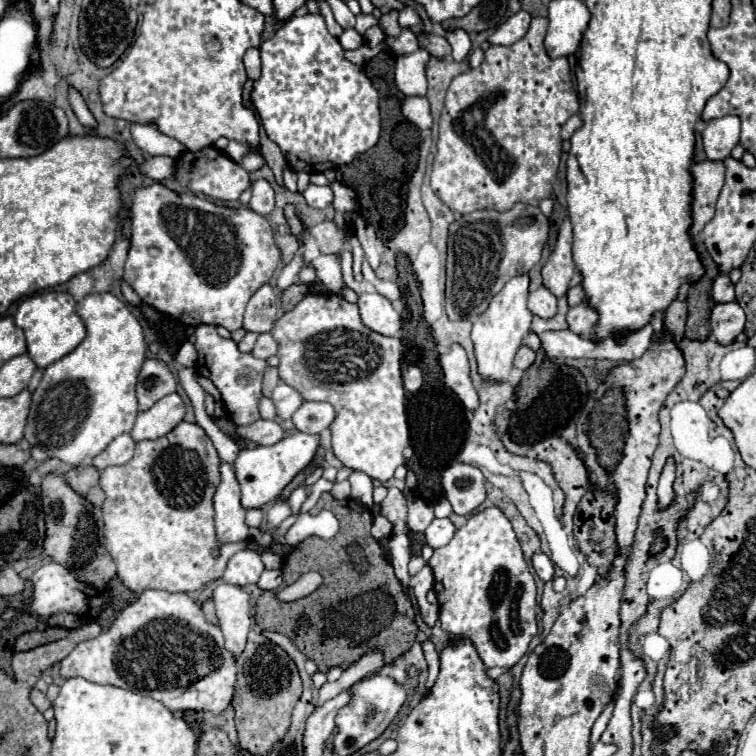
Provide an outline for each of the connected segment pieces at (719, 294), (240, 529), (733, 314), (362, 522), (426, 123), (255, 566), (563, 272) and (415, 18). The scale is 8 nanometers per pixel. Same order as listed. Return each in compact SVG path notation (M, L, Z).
M718 274L718 278L714 280L712 296L714 296L716 302L730 302L730 300L734 300L734 284L730 282L728 274Z
M220 464L220 484L214 492L214 522L220 542L238 542L248 538L248 526L244 524L246 510L240 504L240 486L234 474L234 466Z
M738 302L716 304L712 308L710 326L718 344L730 344L744 330L744 310Z
M330 492L320 496L310 514L318 514L320 510L330 510L338 518L338 534L332 540L306 538L300 542L288 554L282 576L284 580L294 580L316 570L324 582L316 592L294 602L280 602L276 592L264 592L256 602L256 624L260 630L286 634L306 658L318 664L320 672L328 672L332 666L346 668L372 648L380 648L386 662L394 662L416 640L416 612L392 564L384 558L382 546L370 534L372 514L356 500L336 500Z
M406 96L402 100L402 114L416 124L418 128L430 128L432 116L430 116L430 102L426 96Z
M240 550L228 560L222 580L230 584L238 584L238 586L256 584L262 570L264 570L264 564L256 550Z
M564 220L558 232L556 248L542 270L544 286L548 286L554 292L554 296L560 298L562 294L566 294L568 282L574 272L576 272L576 266L572 260L572 222Z
M406 6L406 8L400 10L400 18L398 18L398 22L400 22L402 28L412 28L412 26L420 24L420 16L418 16L418 12L416 12L414 8Z

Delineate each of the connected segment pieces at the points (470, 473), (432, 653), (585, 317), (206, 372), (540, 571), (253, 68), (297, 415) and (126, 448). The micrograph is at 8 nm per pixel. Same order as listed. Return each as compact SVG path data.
M454 462L442 476L444 496L452 504L456 514L472 514L486 498L484 492L484 476L480 468L464 462Z
M429 639L422 644L422 649L428 663L428 678L425 684L427 692L423 696L423 698L425 698L429 692L429 689L433 686L436 678L438 677L440 661L435 645Z
M584 300L582 304L578 306L572 306L568 310L568 328L584 338L588 338L592 334L592 328L596 326L596 320L598 320L598 312L588 304L588 300Z
M198 326L196 328L196 350L198 350L198 362L196 368L202 376L210 378L214 386L218 388L222 402L226 406L226 412L230 420L236 426L248 426L254 424L260 418L258 402L262 398L262 374L266 370L266 360L256 358L252 352L240 352L238 344L230 338L222 338L216 334L214 326Z
M536 552L534 558L532 558L532 562L534 562L534 570L536 570L536 574L538 574L544 582L554 580L554 564L552 564L552 560L550 560L546 554Z
M250 48L244 54L244 66L246 66L246 74L248 74L250 80L256 80L256 76L260 76L260 56L258 56L258 50Z
M302 402L302 406L294 412L292 422L300 432L308 434L320 434L324 428L328 428L334 420L334 408L324 402Z
M120 434L116 440L112 440L108 444L108 448L104 452L100 452L100 456L96 456L92 460L92 464L98 470L104 470L108 466L118 466L118 464L126 464L132 456L134 456L134 446L136 442L132 440L130 434Z

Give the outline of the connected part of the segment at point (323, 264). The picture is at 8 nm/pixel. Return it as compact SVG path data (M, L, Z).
M322 254L316 260L310 260L308 264L316 268L318 280L326 286L328 292L334 292L334 294L342 292L344 278L342 278L342 272L340 272L340 260L336 256Z

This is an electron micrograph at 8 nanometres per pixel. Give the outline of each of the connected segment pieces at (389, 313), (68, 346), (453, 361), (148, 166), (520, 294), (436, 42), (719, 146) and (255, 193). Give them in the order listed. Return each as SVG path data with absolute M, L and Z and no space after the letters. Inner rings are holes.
M364 292L358 298L358 308L364 326L382 334L382 336L396 336L402 328L402 318L394 310L392 302L378 292Z
M44 290L32 296L26 296L14 314L14 322L26 334L28 356L36 362L38 368L46 368L52 362L60 360L68 352L72 352L86 336L86 328L80 316L76 316L76 300L68 292Z
M454 344L448 354L440 356L440 366L444 370L444 384L458 394L466 408L478 408L478 392L470 378L470 362L462 346Z
M154 156L140 166L140 172L158 182L166 180L166 178L174 178L176 176L176 160L168 158L168 156Z
M514 276L504 284L504 288L490 300L488 308L480 314L472 328L472 342L478 360L478 372L488 380L506 380L512 370L512 360L516 350L522 346L526 332L530 330L532 312L526 308L530 276Z
M420 32L420 48L428 50L432 56L436 58L446 58L450 56L452 48L448 44L448 40L444 36L436 36L436 34L426 34L426 32Z
M724 116L710 120L702 132L702 140L708 160L724 160L740 140L740 118Z
M260 178L252 184L252 200L250 208L262 216L270 214L274 210L274 188L268 180Z

